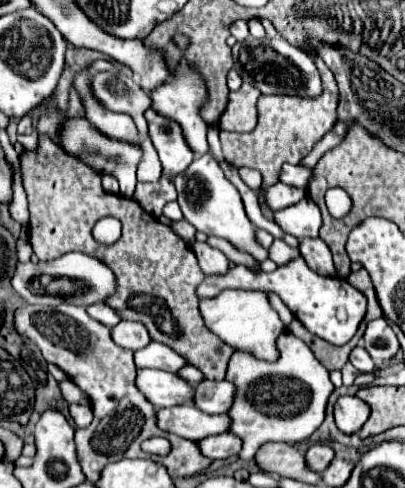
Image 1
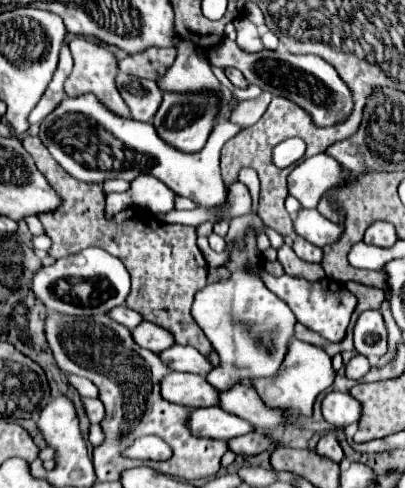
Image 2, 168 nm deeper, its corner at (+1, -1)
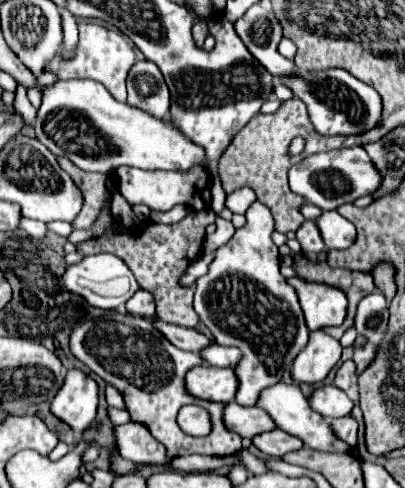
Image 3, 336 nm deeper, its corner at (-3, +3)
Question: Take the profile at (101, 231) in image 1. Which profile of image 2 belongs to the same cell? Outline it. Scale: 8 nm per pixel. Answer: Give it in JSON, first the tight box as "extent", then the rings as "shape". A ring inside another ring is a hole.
{"extent":[106,174,174,218],"shape":[[[142,174],[130,184],[128,192],[112,192],[106,196],[106,216],[112,218],[128,206],[144,206],[154,214],[166,214],[174,210],[174,194],[158,178]]]}

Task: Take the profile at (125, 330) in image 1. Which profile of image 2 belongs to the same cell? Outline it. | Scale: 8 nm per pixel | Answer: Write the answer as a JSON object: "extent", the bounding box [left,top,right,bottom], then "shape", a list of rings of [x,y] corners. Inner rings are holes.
{"extent":[132,320,174,354],"shape":[[[146,320],[140,322],[136,328],[132,328],[132,338],[134,338],[136,344],[140,344],[142,348],[148,348],[156,354],[174,344],[172,334],[168,334],[166,330],[160,330],[158,326],[154,326]]]}

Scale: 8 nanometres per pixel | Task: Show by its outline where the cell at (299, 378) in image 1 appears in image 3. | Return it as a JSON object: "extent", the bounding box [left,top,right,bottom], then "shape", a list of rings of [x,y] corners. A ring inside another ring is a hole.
{"extent":[292,330,342,382],"shape":[[[324,330],[310,332],[308,344],[300,350],[292,366],[292,378],[296,382],[320,382],[340,360],[342,346],[336,338]]]}

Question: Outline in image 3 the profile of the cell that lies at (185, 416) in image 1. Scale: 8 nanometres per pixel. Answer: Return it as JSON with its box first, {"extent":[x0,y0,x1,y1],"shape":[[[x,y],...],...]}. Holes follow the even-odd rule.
{"extent":[224,402,278,438],"shape":[[[230,402],[228,410],[224,410],[224,422],[230,430],[246,430],[238,432],[242,438],[254,438],[262,432],[272,432],[278,428],[266,410],[258,406],[254,408],[236,406],[236,402]]]}

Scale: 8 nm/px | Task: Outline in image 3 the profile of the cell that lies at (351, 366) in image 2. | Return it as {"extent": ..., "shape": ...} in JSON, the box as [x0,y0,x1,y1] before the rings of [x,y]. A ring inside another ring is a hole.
{"extent":[334,360,356,392],"shape":[[[352,360],[344,362],[344,364],[338,368],[338,372],[336,372],[334,386],[338,386],[340,390],[344,390],[344,392],[346,392],[346,390],[352,386],[352,374],[354,374],[354,370],[356,370],[356,366],[354,366],[354,362],[352,362]]]}

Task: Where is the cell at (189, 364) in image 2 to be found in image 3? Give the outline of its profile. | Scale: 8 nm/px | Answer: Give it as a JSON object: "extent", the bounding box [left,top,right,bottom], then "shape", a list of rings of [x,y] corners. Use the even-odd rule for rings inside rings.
{"extent":[200,344,242,368],"shape":[[[212,344],[212,346],[204,348],[200,354],[206,360],[206,364],[220,366],[220,368],[224,368],[224,366],[234,368],[240,362],[240,358],[242,358],[238,348],[234,348],[234,346],[228,348],[228,346],[220,346],[220,344]]]}

